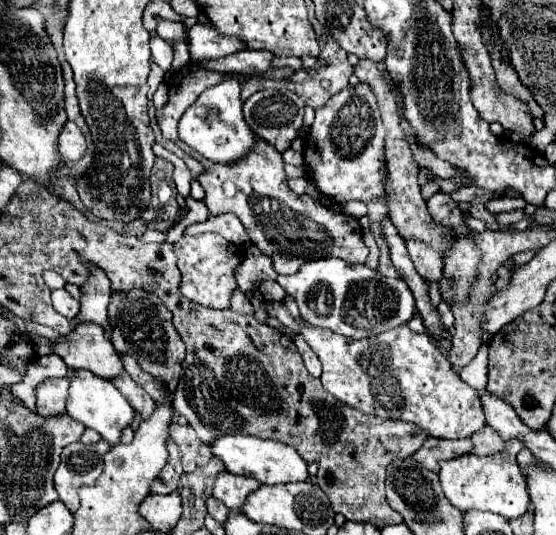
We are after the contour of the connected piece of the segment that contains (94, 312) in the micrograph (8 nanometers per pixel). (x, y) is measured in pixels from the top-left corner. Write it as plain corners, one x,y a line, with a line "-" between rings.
92,269
90,279
86,285
80,287
80,313
72,319
74,325
78,323
96,323
104,327
106,333
110,333
110,317
108,317
108,303
112,297
110,281
102,273
102,269

